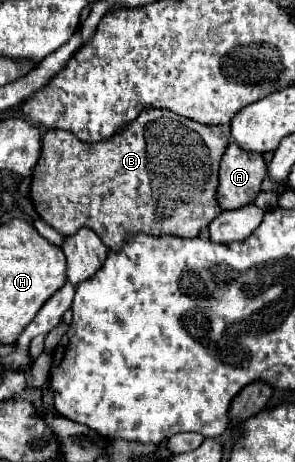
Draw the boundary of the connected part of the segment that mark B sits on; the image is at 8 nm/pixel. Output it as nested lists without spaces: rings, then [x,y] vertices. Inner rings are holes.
[[[149,108],[143,110],[125,130],[113,134],[111,138],[105,138],[101,142],[89,144],[79,140],[77,136],[65,132],[65,130],[49,130],[43,138],[43,150],[39,156],[39,162],[33,170],[33,182],[31,182],[31,202],[35,206],[35,212],[41,216],[43,222],[47,222],[49,226],[53,226],[55,230],[59,230],[63,236],[71,236],[75,234],[79,228],[87,226],[91,230],[95,230],[101,240],[105,242],[105,246],[109,250],[121,250],[121,244],[125,242],[125,238],[129,238],[131,234],[153,234],[153,236],[163,236],[163,234],[173,234],[173,236],[185,236],[185,238],[195,238],[199,234],[203,234],[209,226],[209,222],[221,214],[221,208],[217,206],[217,172],[219,172],[219,162],[221,162],[221,154],[225,152],[229,144],[229,124],[225,126],[205,126],[199,122],[193,122],[189,118],[183,118],[179,114],[173,114],[169,110],[157,110],[157,108]]]

